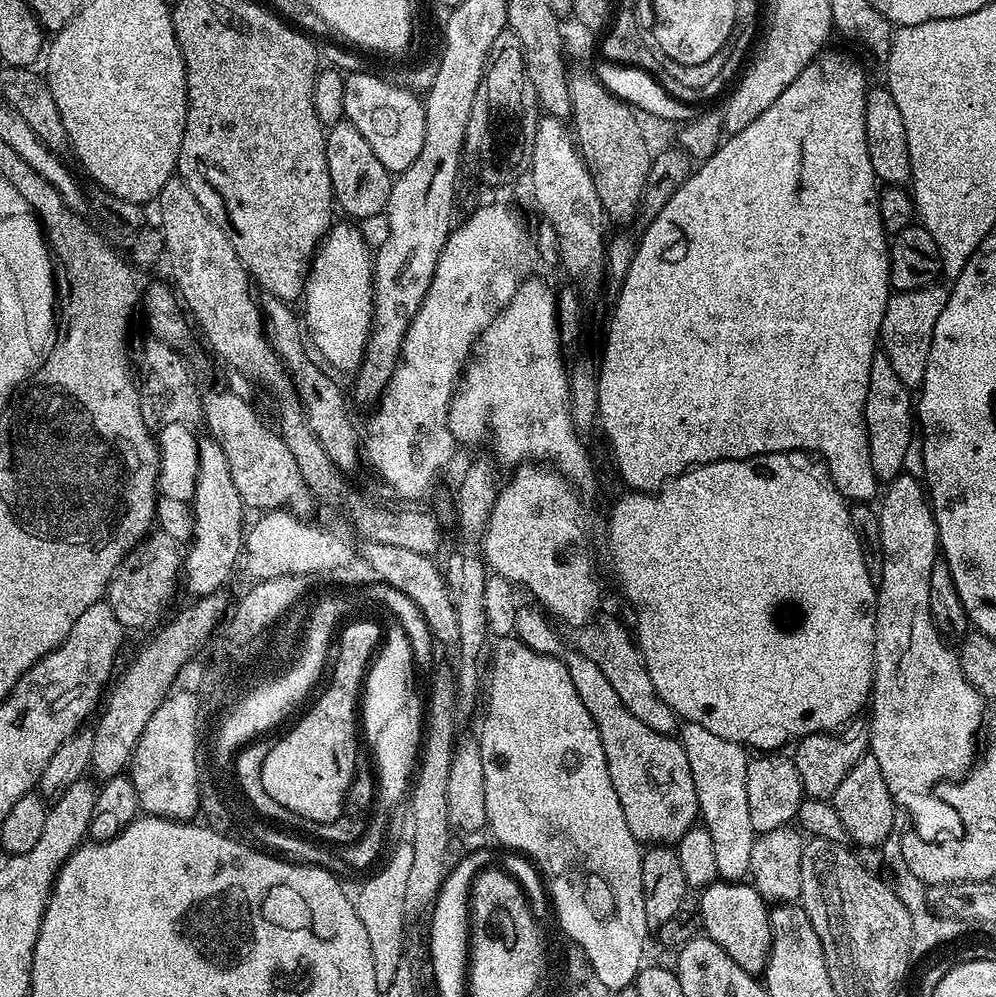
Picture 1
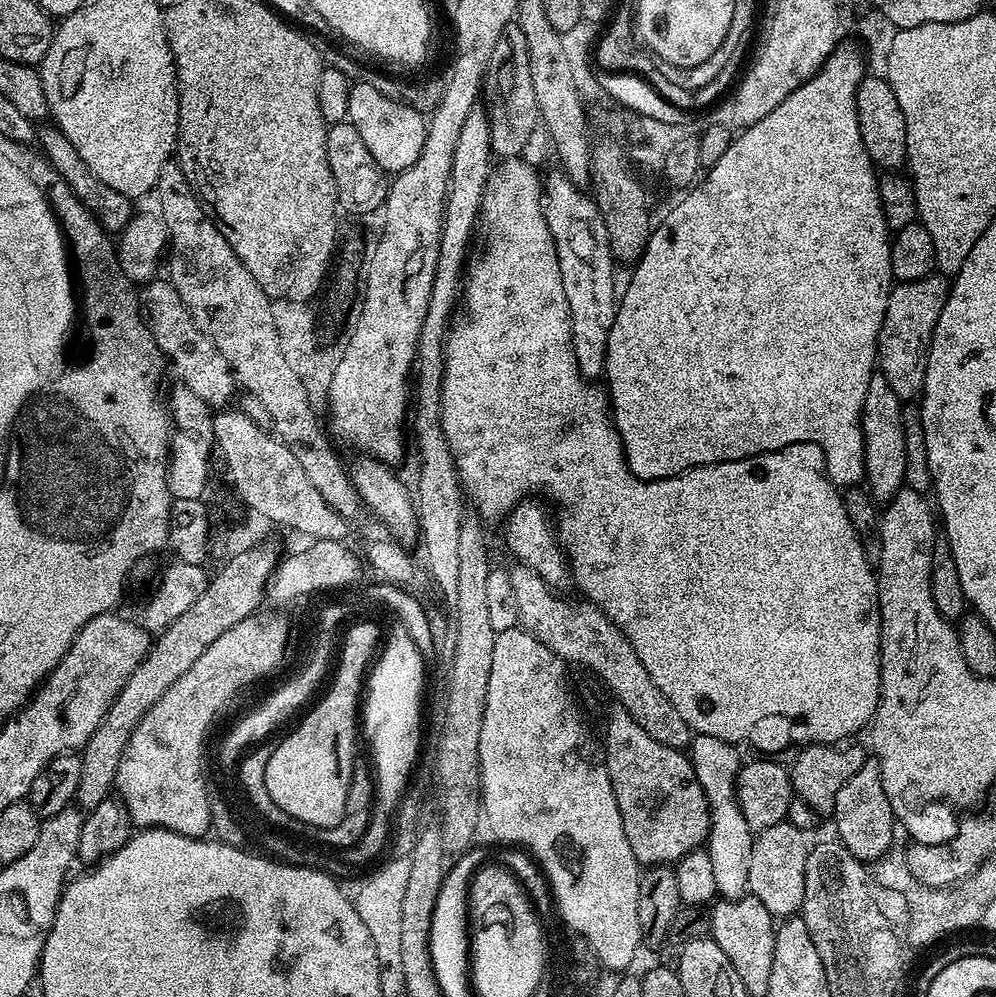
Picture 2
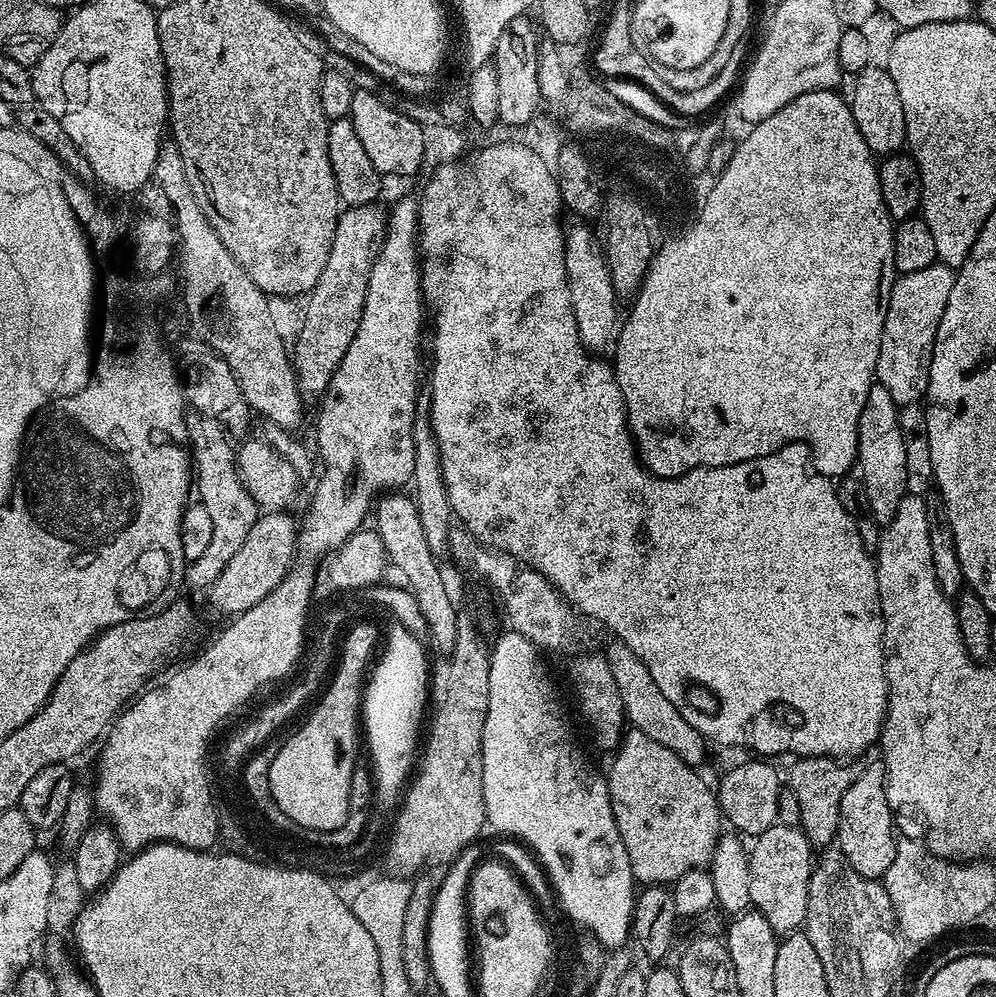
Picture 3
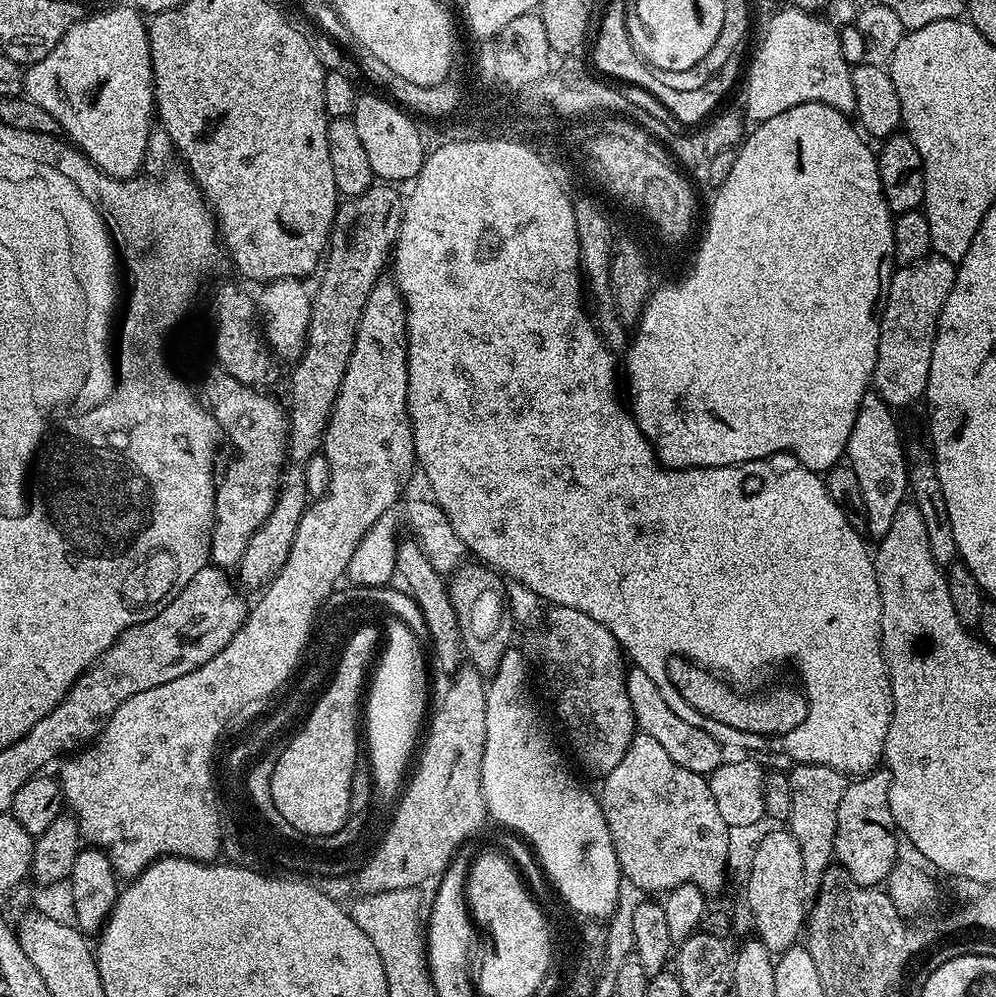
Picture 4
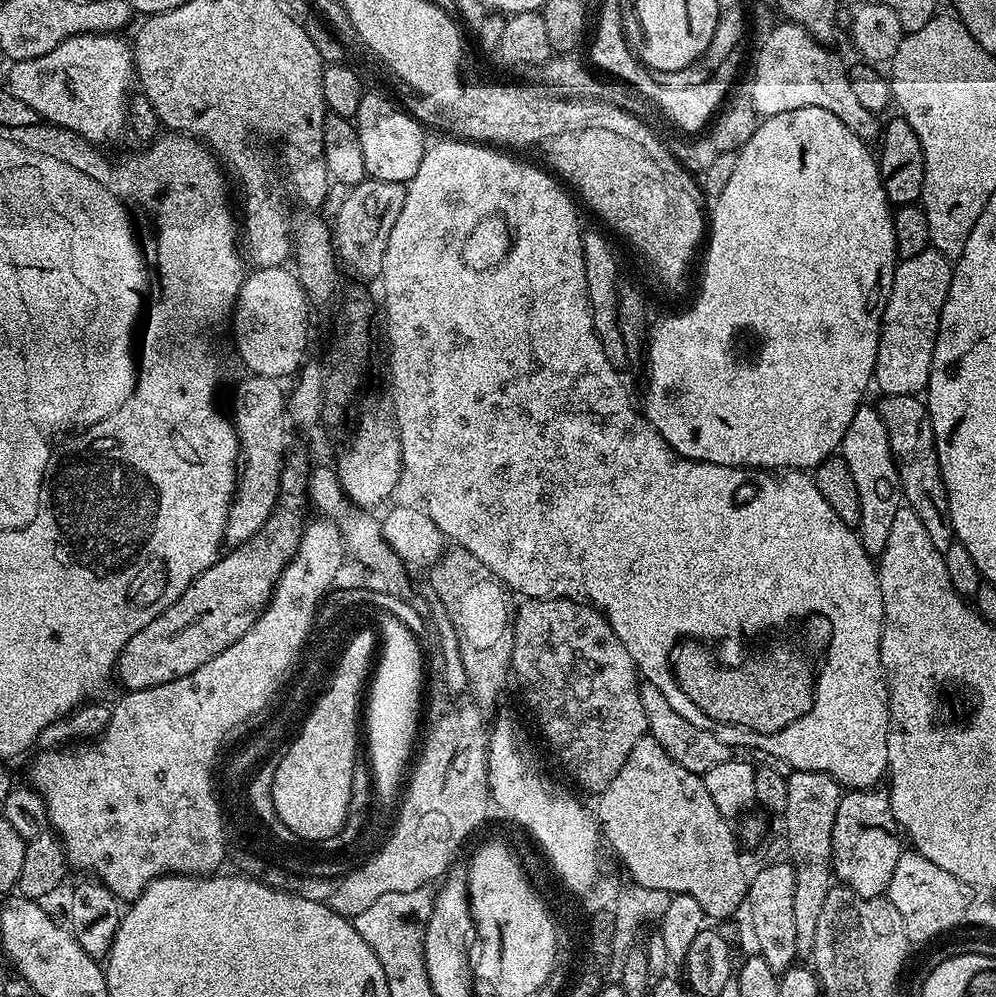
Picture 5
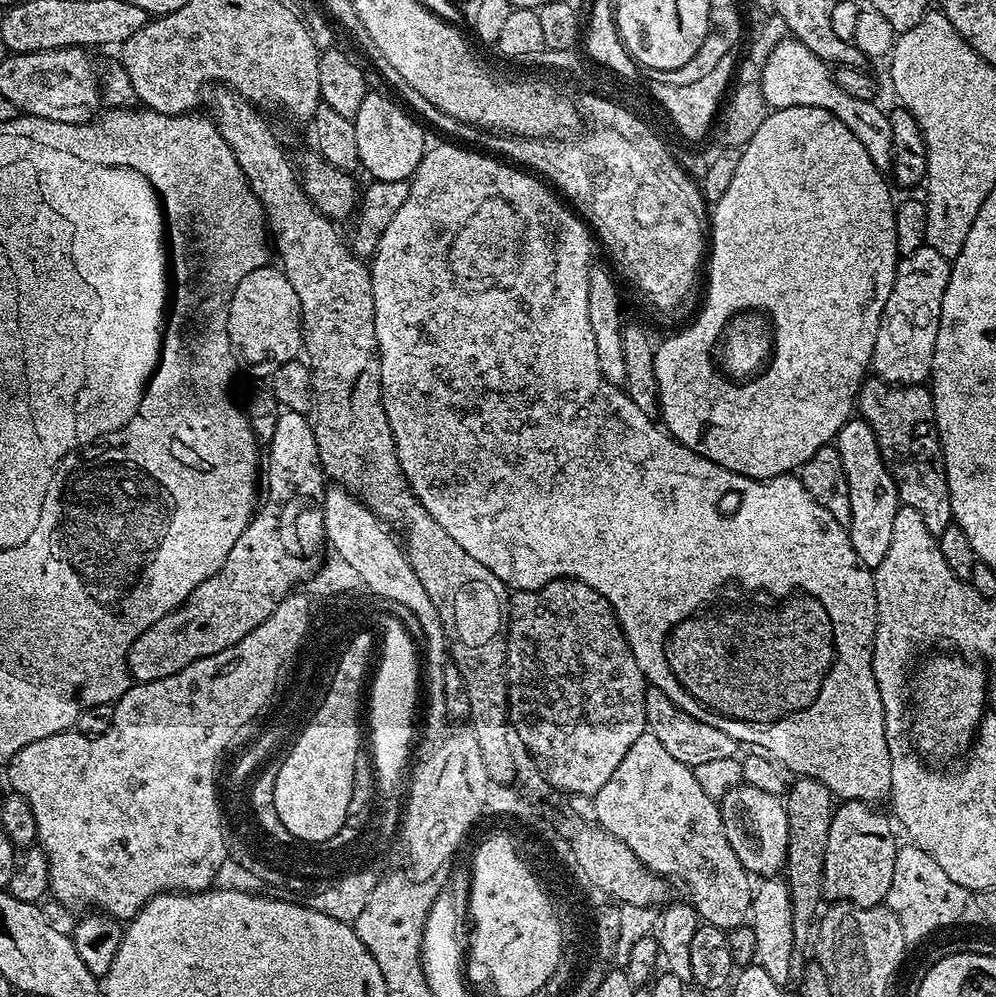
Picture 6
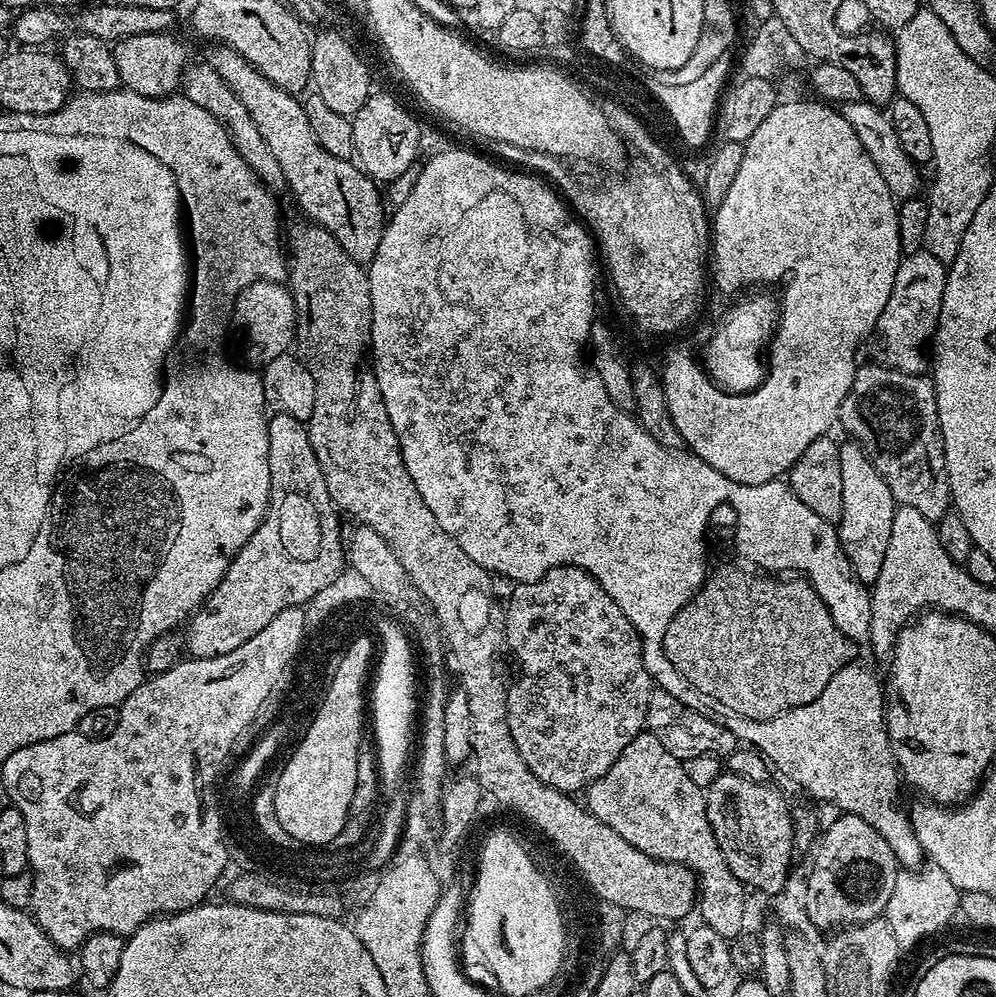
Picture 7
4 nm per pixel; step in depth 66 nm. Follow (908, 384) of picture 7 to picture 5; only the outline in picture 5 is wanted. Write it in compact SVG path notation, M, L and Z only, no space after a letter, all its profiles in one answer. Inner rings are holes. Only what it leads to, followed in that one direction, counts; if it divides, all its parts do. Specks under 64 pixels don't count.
M919 395L884 396L878 407L890 438L890 450L900 475L900 491L907 507L913 508L930 534L930 542L943 554L954 541L948 495L942 482L936 453L934 426L930 422L927 403Z

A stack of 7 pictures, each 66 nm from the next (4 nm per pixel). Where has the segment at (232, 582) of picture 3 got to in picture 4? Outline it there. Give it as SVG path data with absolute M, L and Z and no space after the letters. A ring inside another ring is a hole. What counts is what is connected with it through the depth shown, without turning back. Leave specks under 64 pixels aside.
M292 460L285 463L280 482L279 494L271 514L269 514L261 528L250 538L240 563L236 567L237 579L240 578L239 583L245 589L261 589L280 572L286 558L289 557L290 546L293 545L298 522L301 521L301 516L310 502L306 486L305 464Z

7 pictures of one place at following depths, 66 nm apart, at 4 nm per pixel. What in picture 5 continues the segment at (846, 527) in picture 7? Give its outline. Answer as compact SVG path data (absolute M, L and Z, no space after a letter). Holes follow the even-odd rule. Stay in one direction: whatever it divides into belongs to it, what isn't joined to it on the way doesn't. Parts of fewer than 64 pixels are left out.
M868 402L861 403L842 438L838 452L843 456L846 466L850 466L850 474L854 474L854 486L858 486L860 541L869 556L879 558L886 550L886 541L890 539L890 526L894 522L894 514L898 514L902 507L900 475L892 457L886 422L882 422L879 407L872 405L871 408Z

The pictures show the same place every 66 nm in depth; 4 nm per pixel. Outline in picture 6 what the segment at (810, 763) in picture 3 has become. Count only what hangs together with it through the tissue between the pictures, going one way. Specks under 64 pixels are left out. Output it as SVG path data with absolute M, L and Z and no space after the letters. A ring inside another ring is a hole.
M797 777L789 785L784 801L787 810L787 862L784 867L786 883L791 890L791 925L794 928L794 949L790 954L791 981L803 979L814 936L814 925L821 907L824 880L824 856L829 833L834 797L829 788L816 779Z

